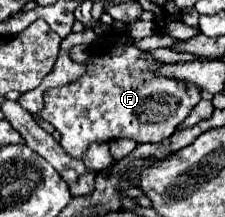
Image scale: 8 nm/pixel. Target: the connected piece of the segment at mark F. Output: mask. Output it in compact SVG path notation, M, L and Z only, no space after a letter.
M108 34L102 48L90 58L94 64L82 78L44 92L46 106L40 116L60 132L62 148L74 158L82 158L84 150L94 142L104 144L118 138L132 138L138 144L162 142L200 102L200 90L194 84L152 76L150 64L154 60L148 52L126 44L128 40L128 34Z

